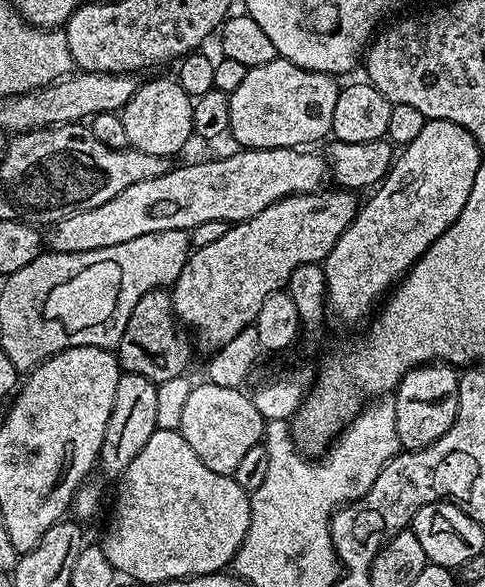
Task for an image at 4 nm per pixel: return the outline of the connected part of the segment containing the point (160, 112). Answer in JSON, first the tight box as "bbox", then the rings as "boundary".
{"bbox":[121,79,194,158],"boundary":[[[177,79],[150,80],[139,83],[132,98],[122,108],[121,117],[124,130],[128,134],[130,147],[136,152],[174,158],[174,155],[194,136],[194,100],[180,86]]]}

